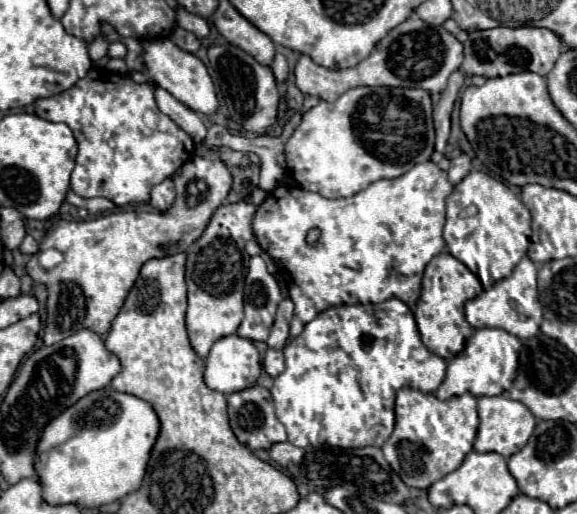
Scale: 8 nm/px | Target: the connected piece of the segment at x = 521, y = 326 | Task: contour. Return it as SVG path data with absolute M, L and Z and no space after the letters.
M525 257L521 263L513 269L513 273L501 281L497 281L491 289L487 289L475 299L465 303L465 317L475 327L499 327L513 335L517 335L521 341L533 339L539 333L539 325L543 319L543 309L537 297L537 267L535 263Z

